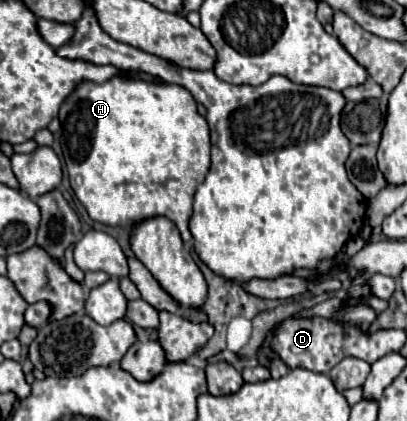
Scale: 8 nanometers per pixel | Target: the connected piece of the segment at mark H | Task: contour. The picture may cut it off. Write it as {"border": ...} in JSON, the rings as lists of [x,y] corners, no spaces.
{"border":[[[117,75],[105,83],[83,81],[65,99],[59,111],[61,149],[77,199],[93,221],[111,227],[135,227],[151,217],[171,219],[184,242],[191,242],[189,217],[195,189],[209,171],[209,125],[197,113],[193,95],[179,85],[157,85]]]}

